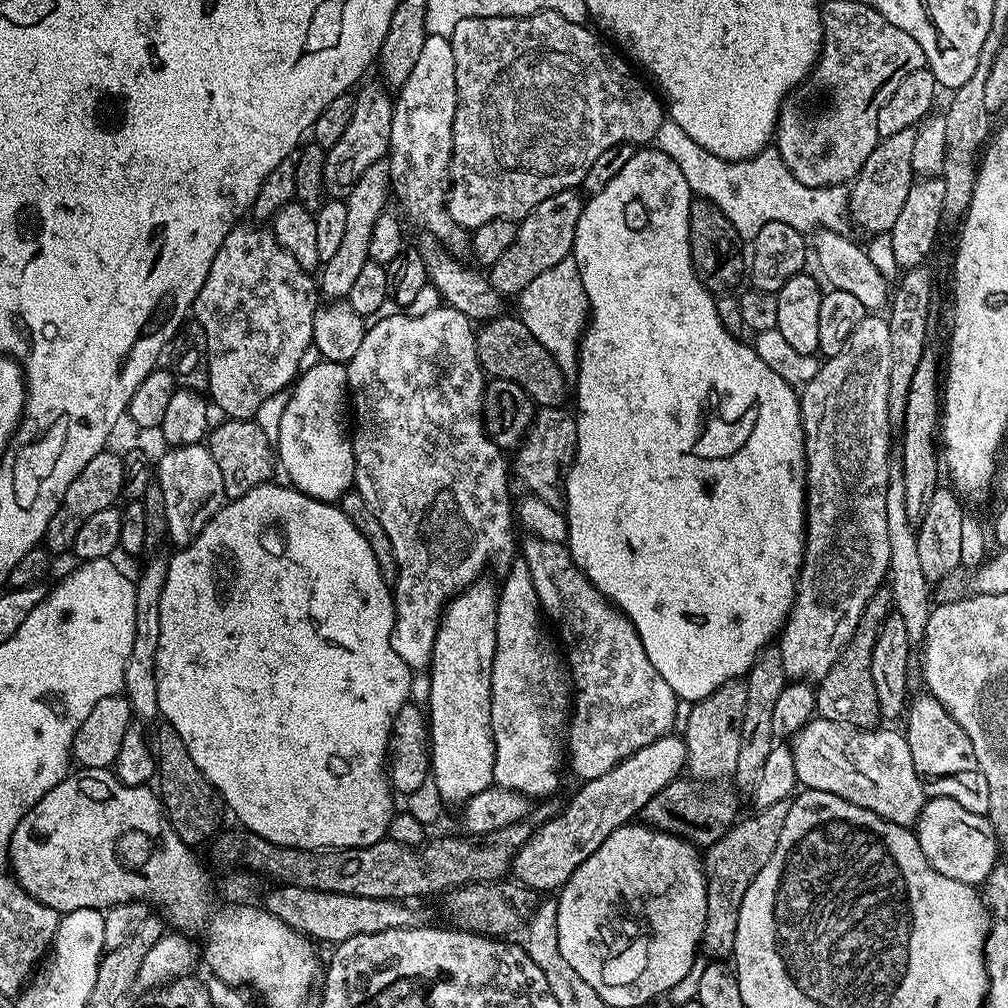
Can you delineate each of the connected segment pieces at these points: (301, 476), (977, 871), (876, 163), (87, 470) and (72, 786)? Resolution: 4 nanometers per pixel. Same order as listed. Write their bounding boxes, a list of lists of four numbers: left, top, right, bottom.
[[274,360,356,501],[914,797,998,886],[848,128,915,234],[43,450,124,554],[8,768,212,930]]

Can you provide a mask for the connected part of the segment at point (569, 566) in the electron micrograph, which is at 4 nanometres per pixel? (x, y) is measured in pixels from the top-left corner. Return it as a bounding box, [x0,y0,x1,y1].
[522,538,678,781]

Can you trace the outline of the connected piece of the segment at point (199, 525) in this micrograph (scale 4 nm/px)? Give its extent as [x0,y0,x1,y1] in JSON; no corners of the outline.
[154,443,226,549]

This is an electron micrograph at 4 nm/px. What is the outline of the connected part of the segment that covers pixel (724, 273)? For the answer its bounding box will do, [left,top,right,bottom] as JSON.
[688,198,746,294]

